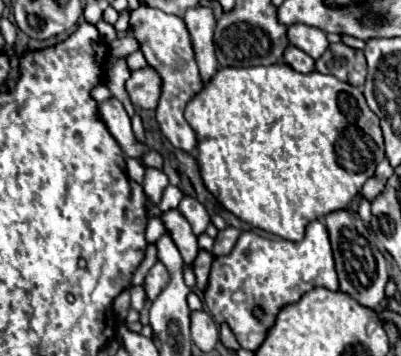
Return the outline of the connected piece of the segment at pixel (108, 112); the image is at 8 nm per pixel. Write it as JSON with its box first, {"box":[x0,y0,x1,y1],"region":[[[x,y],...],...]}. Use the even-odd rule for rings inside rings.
{"box":[98,98,144,158],"region":[[[108,98],[104,102],[98,104],[98,116],[102,118],[104,126],[110,130],[110,134],[118,140],[118,144],[122,146],[124,154],[130,158],[140,158],[144,144],[140,144],[134,134],[132,134],[132,126],[130,126],[130,118],[122,106],[122,102],[118,98]]]}

